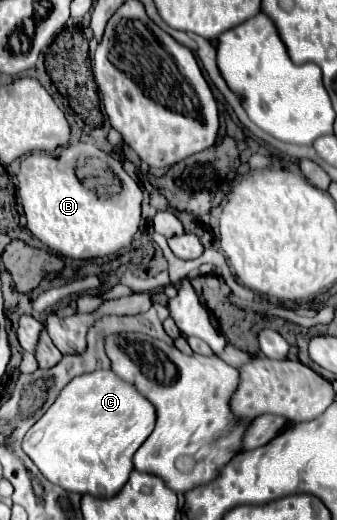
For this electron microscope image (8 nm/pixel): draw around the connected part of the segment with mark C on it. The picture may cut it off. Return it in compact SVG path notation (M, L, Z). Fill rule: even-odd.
M112 370L82 374L68 382L48 412L28 430L22 448L40 472L64 490L114 496L134 470L132 458L156 424L154 406Z

